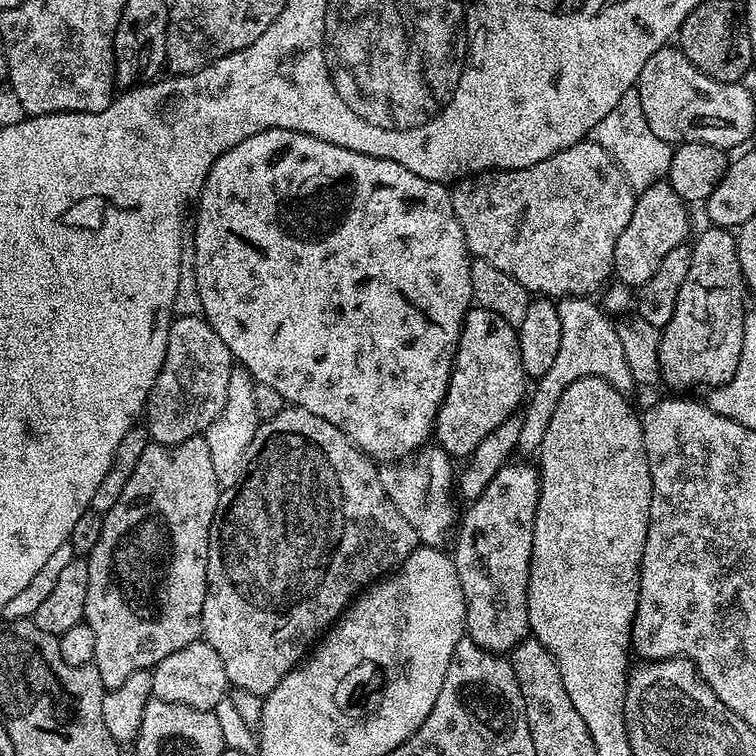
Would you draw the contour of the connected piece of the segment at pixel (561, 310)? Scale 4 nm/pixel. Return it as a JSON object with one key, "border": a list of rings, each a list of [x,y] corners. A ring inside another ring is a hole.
{"border":[[[569,296],[556,304],[558,318],[562,322],[562,346],[558,346],[558,358],[554,358],[554,366],[550,366],[550,370],[546,370],[546,374],[535,381],[536,389],[533,392],[531,389],[530,399],[523,409],[521,453],[535,453],[539,449],[542,438],[546,438],[546,426],[554,414],[554,406],[558,406],[558,398],[562,398],[570,382],[593,376],[610,382],[614,390],[625,394],[637,387],[636,380],[630,374],[630,366],[626,366],[626,354],[622,354],[622,342],[618,342],[616,325],[609,313],[597,301],[596,304],[592,298],[582,296]]]}

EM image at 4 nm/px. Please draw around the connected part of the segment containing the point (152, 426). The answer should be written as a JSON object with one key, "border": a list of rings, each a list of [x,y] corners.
{"border":[[[177,315],[170,326],[162,370],[148,395],[146,427],[151,443],[177,444],[203,436],[226,406],[226,386],[230,386],[233,367],[226,342],[214,334],[203,315]]]}

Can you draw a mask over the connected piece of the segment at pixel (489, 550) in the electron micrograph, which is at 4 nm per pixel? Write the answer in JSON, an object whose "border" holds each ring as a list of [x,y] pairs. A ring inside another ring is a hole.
{"border":[[[509,462],[503,464],[490,478],[490,486],[482,490],[477,500],[467,505],[468,513],[463,513],[458,524],[456,552],[454,559],[458,570],[458,582],[462,582],[462,594],[466,614],[464,626],[467,639],[482,646],[487,652],[511,653],[523,640],[529,639],[528,631],[528,575],[534,542],[534,518],[540,497],[540,474],[528,464]]]}

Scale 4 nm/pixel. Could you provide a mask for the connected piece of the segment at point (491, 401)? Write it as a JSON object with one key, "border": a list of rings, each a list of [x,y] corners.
{"border":[[[479,306],[469,308],[460,331],[448,389],[436,415],[435,443],[452,458],[471,456],[490,430],[517,415],[526,400],[524,383],[526,377],[517,329],[490,310]]]}

